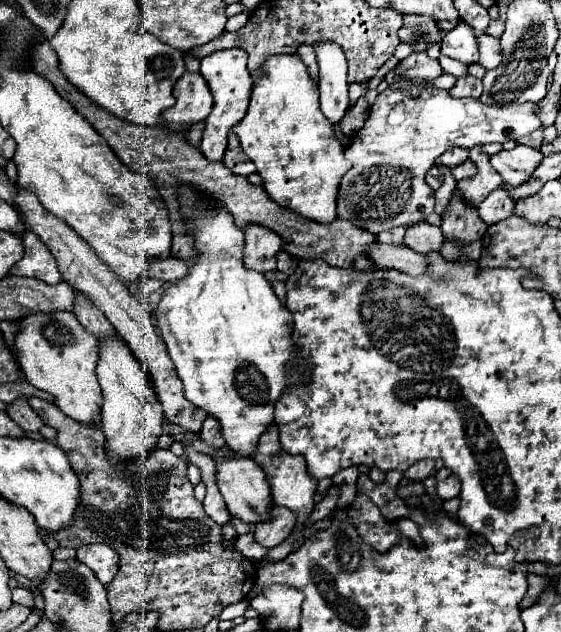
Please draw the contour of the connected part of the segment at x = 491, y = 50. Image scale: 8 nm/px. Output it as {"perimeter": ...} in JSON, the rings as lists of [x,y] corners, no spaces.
{"perimeter":[[[481,34],[481,36],[477,36],[477,44],[479,44],[479,64],[485,70],[493,70],[495,66],[499,66],[499,62],[503,60],[499,40],[493,36]]]}

